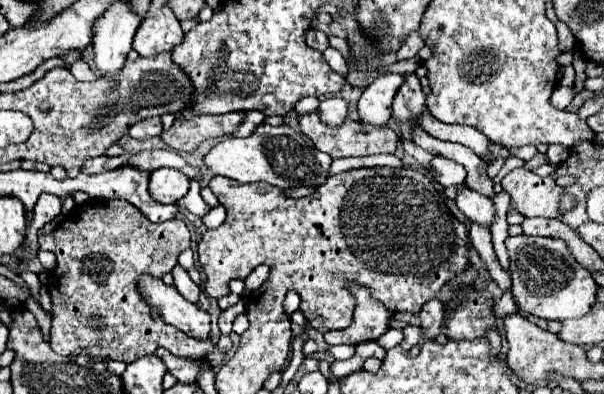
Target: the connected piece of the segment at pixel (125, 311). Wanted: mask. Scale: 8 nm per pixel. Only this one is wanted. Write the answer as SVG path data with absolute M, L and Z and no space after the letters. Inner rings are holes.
M89 199L51 231L39 235L39 247L51 251L57 257L57 269L47 277L47 289L53 299L53 327L51 327L51 347L59 355L81 355L87 353L91 359L115 359L123 363L133 363L139 357L151 355L157 347L165 347L177 357L201 359L213 351L213 341L191 339L167 325L165 321L153 321L151 309L141 299L137 291L137 279L144 273L163 276L177 265L177 257L189 247L189 229L183 221L173 219L167 223L151 223L137 207L121 199ZM89 317L99 317L99 327L89 321Z

